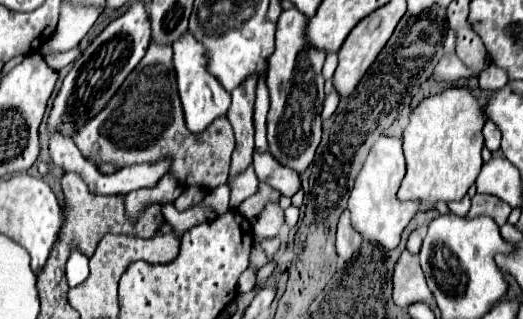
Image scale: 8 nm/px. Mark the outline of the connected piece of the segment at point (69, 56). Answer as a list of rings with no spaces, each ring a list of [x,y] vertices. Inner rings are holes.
[[[74,46],[72,50],[68,50],[68,52],[52,52],[52,54],[46,54],[44,58],[48,60],[48,64],[52,66],[52,68],[58,68],[58,70],[62,70],[66,64],[70,64],[72,60],[76,60],[78,56],[80,56],[80,46]]]

